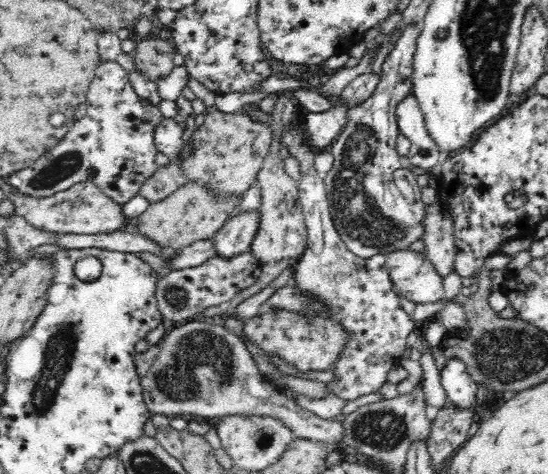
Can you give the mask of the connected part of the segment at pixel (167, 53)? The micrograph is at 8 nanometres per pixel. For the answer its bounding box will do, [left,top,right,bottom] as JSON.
[130,39,175,83]

